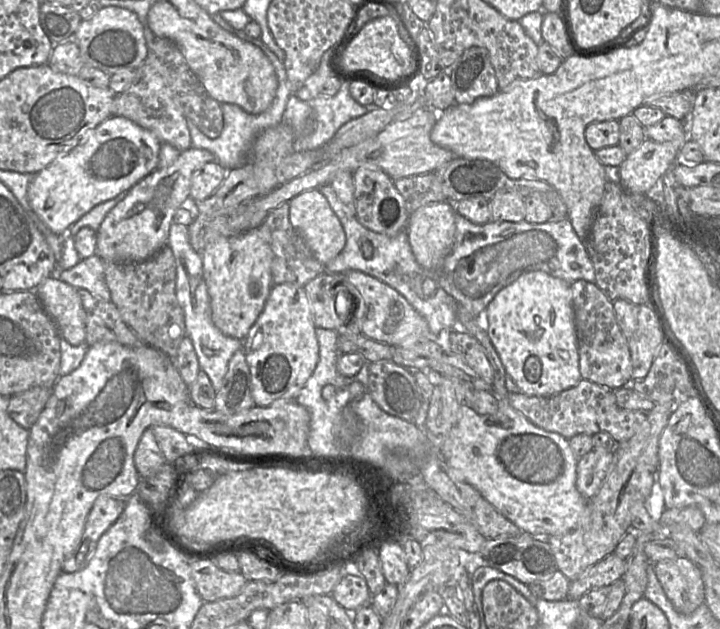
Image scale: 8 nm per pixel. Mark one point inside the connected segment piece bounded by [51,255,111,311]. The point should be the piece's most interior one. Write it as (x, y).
(88, 276)

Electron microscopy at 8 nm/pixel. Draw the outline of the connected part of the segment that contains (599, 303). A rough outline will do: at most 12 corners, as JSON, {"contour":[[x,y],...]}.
{"contour":[[570,285],[582,379],[621,388],[630,349],[613,301]]}

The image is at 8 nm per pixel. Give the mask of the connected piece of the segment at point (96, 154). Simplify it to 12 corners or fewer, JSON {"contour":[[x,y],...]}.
{"contour":[[109,117],[33,176],[32,210],[64,233],[155,171],[161,143]]}

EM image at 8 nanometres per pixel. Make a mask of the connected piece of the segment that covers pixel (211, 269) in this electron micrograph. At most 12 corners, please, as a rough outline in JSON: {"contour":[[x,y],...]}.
{"contour":[[262,223],[201,257],[213,323],[243,340],[272,289]]}

